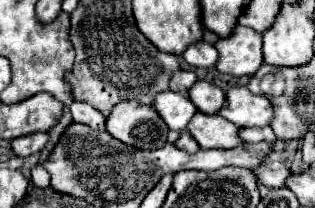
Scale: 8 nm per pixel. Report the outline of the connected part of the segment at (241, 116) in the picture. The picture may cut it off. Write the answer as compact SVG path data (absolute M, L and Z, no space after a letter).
M238 86L228 90L228 100L226 106L220 110L220 116L240 128L262 128L272 122L274 110L266 96L252 94L246 86Z

